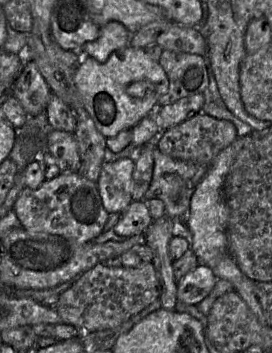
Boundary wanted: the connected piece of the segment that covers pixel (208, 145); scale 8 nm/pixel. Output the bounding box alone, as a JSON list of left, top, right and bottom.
[154,112,237,166]

